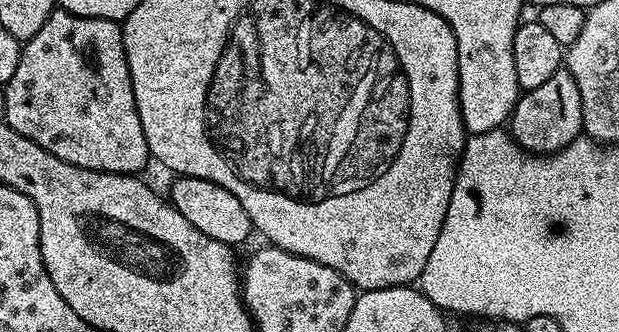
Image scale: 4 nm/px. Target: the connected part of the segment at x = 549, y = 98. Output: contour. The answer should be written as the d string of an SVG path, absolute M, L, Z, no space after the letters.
M561 68L546 80L546 84L533 90L525 90L521 93L516 102L516 107L512 109L510 119L510 133L512 139L518 143L523 150L530 154L556 154L562 148L569 146L575 138L581 137L584 129L582 120L582 95L578 93L578 84L574 84L574 76L566 68Z

